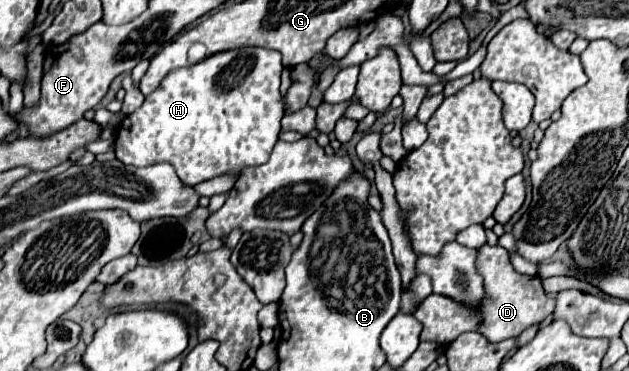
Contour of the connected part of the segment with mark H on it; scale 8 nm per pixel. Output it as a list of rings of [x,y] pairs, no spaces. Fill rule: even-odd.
[[[247,47],[223,51],[197,65],[167,73],[161,85],[145,97],[143,105],[121,121],[115,137],[115,157],[125,165],[135,167],[167,161],[175,167],[179,179],[191,187],[219,175],[241,177],[245,167],[265,163],[277,143],[281,119],[285,115],[279,93],[281,71],[283,65],[279,51]]]

